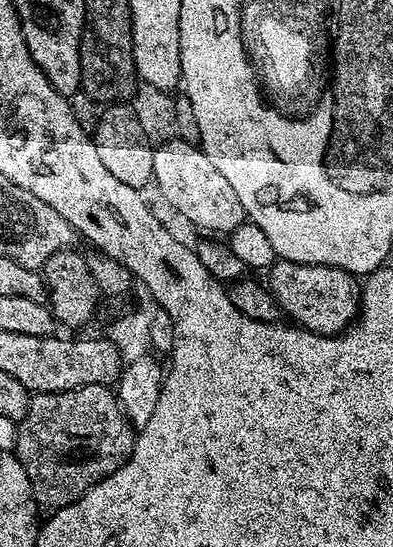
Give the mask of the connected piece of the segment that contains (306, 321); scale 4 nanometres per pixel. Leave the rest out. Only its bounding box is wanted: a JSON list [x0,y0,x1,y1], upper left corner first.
[268,258,360,336]

